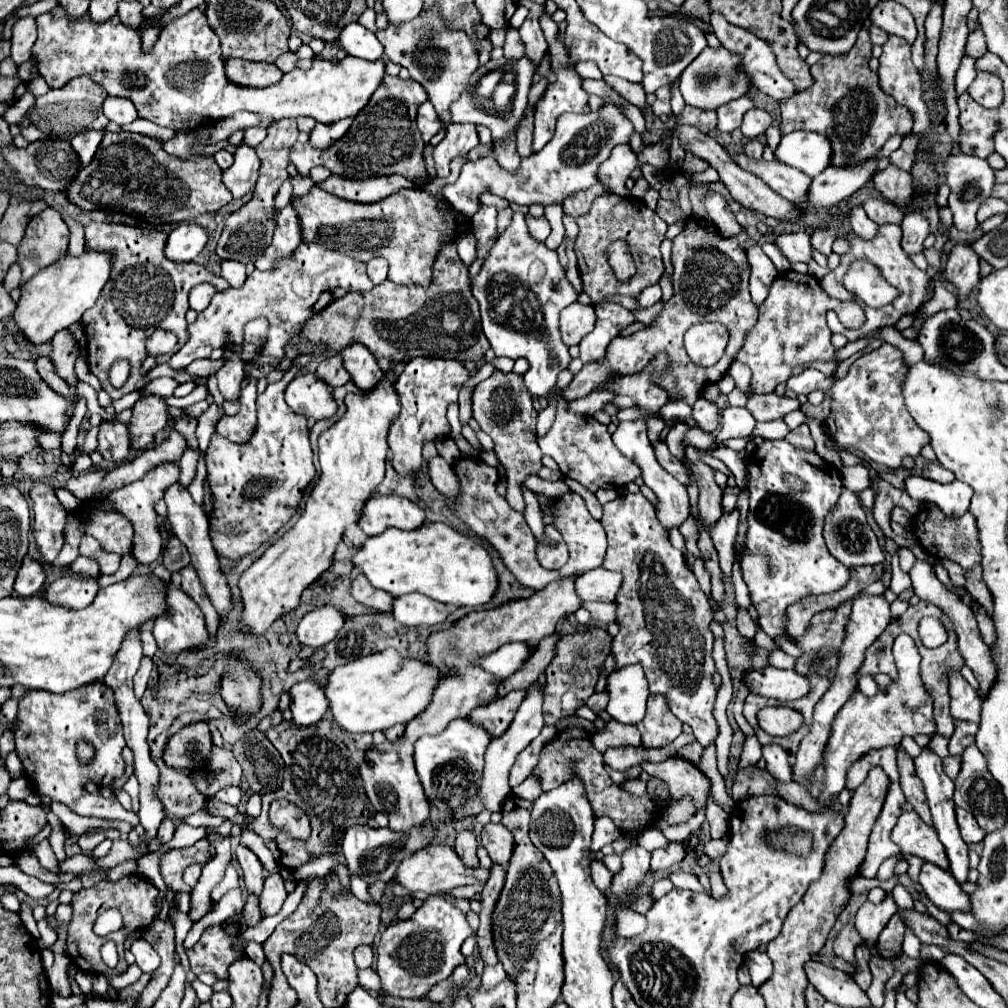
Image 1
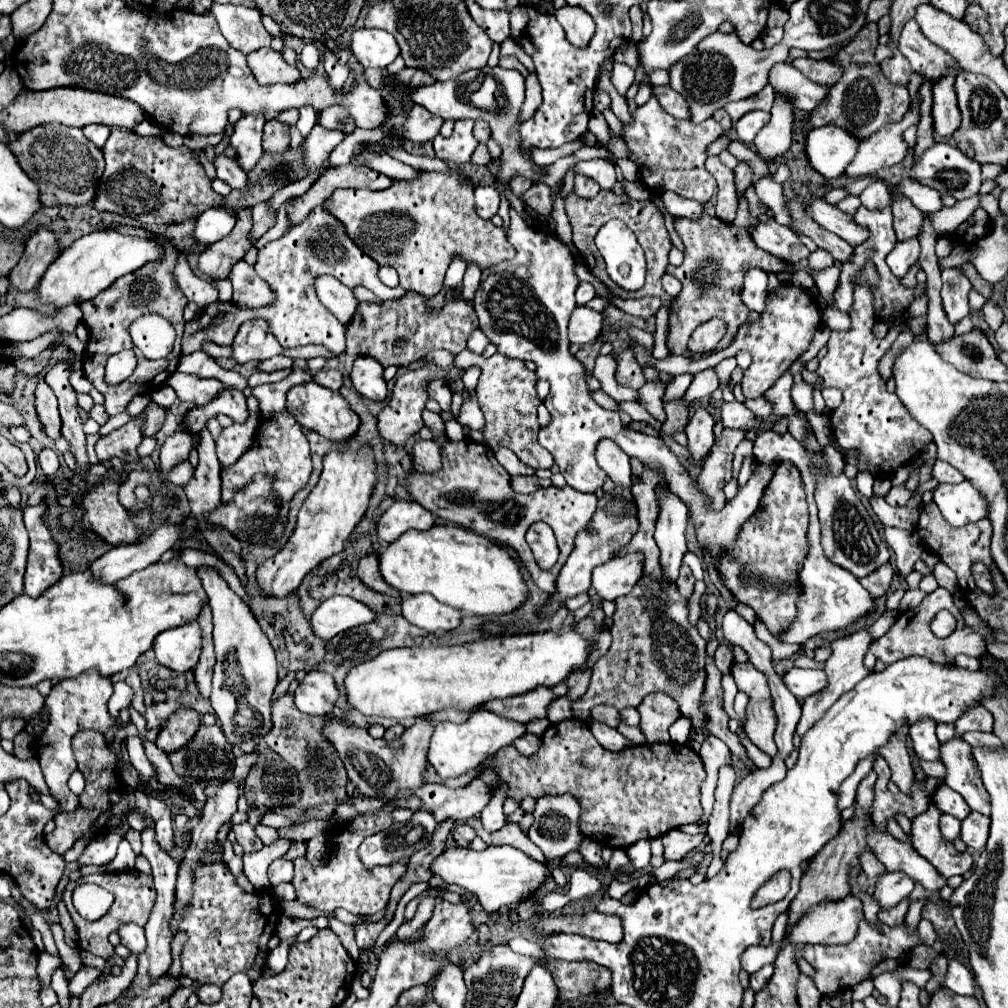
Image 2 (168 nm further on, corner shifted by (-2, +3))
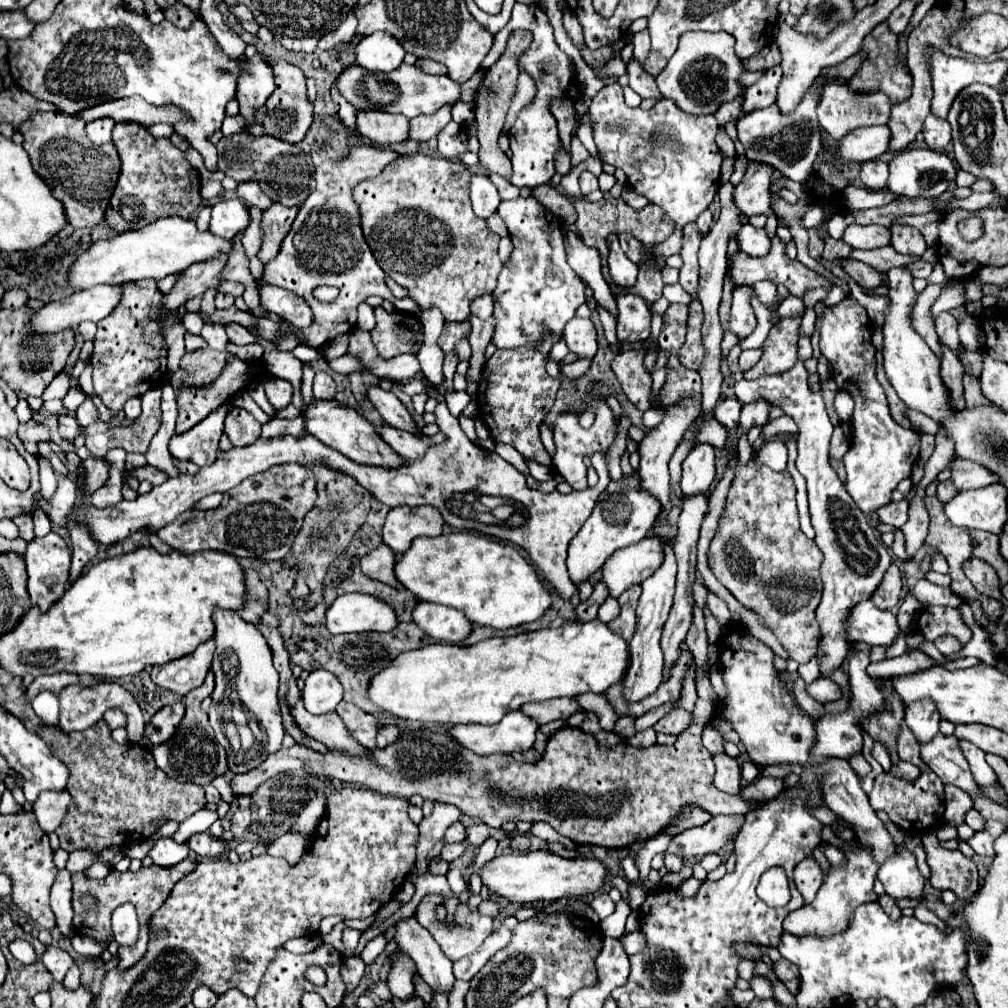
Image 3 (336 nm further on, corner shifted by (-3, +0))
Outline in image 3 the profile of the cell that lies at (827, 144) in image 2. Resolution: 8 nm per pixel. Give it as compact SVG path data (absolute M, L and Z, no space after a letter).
M862 127L848 133L840 141L840 157L842 161L864 163L870 159L878 159L888 153L890 129L884 127Z

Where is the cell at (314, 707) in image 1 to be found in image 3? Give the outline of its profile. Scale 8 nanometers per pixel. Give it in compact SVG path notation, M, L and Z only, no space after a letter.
M316 669L306 677L306 685L302 691L306 711L320 715L334 711L342 701L342 687L334 673L326 669Z

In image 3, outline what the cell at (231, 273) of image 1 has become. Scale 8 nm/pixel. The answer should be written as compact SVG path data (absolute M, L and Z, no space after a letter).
M258 283L258 289L260 289L262 309L278 313L282 319L290 321L292 325L300 329L312 325L312 309L296 293L280 289L280 287L272 287L268 283Z

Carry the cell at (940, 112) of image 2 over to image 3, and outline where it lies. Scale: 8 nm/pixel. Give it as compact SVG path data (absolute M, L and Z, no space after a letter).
M928 115L924 123L924 141L930 149L934 151L944 151L946 145L950 143L950 125L944 119L936 119L934 115Z

